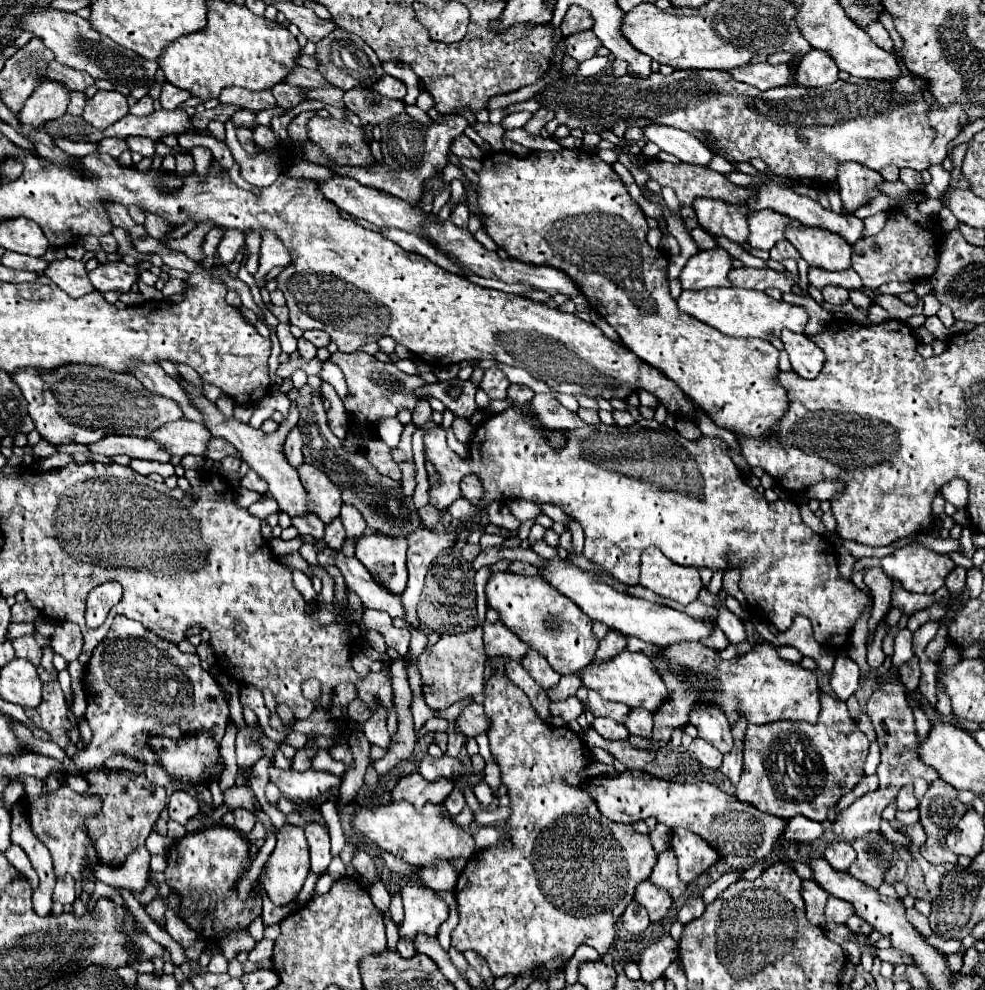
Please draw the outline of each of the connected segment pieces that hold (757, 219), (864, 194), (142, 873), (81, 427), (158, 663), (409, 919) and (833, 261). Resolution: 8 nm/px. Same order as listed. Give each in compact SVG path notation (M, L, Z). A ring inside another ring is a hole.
M772 209L756 211L748 217L748 243L754 249L770 251L778 241L784 239L784 231L792 227L794 221L782 213L774 213Z
M846 163L838 169L838 187L844 205L844 215L852 215L858 207L870 203L876 195L880 195L882 175L878 171L866 169L858 163Z
M146 847L136 849L124 863L122 867L108 867L96 863L92 865L88 861L84 861L82 871L87 867L92 867L98 881L108 883L108 885L116 885L122 889L128 889L130 893L142 893L148 885L148 867L150 865L150 853Z
M66 365L66 369L58 369L58 373L34 373L34 369L22 369L22 373L14 373L14 381L28 401L28 413L38 433L52 445L92 445L108 435L146 439L162 425L182 419L182 411L172 399L150 393L136 377L126 377L126 373L106 373L106 369Z
M116 615L108 635L96 645L92 659L86 667L84 691L86 691L86 699L88 699L86 719L94 733L90 745L82 753L76 755L78 767L84 771L90 771L90 769L102 765L106 759L116 757L116 755L134 757L142 763L156 765L158 753L148 745L150 735L182 739L182 733L192 733L194 729L204 729L216 743L220 743L220 739L224 737L224 731L226 731L228 705L222 699L222 691L220 691L218 683L212 679L212 675L208 671L204 671L200 667L200 657L182 653L174 643L154 637L154 633L144 629L138 621L132 621L124 615ZM160 681L180 681L180 691L178 693L160 693L160 685L162 685Z
M406 883L402 887L404 919L398 925L402 939L414 941L418 935L436 937L438 927L448 919L448 905L440 901L428 887Z
M788 229L786 239L798 249L802 259L808 261L810 267L820 267L826 271L842 271L850 269L852 247L842 241L842 237L834 237L834 233L822 233L822 229Z

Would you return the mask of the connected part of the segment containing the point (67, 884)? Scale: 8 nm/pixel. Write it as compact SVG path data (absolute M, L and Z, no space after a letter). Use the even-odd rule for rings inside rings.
M64 875L60 879L56 879L56 887L54 887L54 901L60 901L62 905L68 905L76 899L76 881L72 875Z

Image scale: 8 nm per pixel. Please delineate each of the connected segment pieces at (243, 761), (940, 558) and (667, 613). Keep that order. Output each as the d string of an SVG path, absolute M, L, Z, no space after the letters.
M242 729L236 735L236 757L238 757L238 769L240 771L248 771L250 765L254 765L264 753L260 751L260 747L256 745L258 739L258 731L254 729Z
M906 545L880 559L882 571L912 593L934 593L944 585L946 575L954 569L948 555L934 553L920 545Z
M560 557L546 561L546 569L540 569L540 575L552 583L560 593L564 593L568 599L572 599L592 621L602 621L610 629L616 629L624 635L634 635L642 641L668 647L672 643L682 643L682 641L700 641L704 637L710 637L716 623L712 619L694 619L684 611L676 611L658 603L650 603L646 599L638 599L626 593L618 593L610 585L598 581L592 573L582 571L576 565L564 563Z

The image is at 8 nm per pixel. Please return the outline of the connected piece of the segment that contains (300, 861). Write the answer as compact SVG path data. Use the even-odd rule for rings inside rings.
M294 825L280 827L276 833L276 847L274 847L272 855L268 857L268 861L260 873L260 881L262 881L268 897L272 899L272 903L274 905L292 903L296 899L298 891L302 889L308 871L310 871L310 856L304 829L294 827Z

